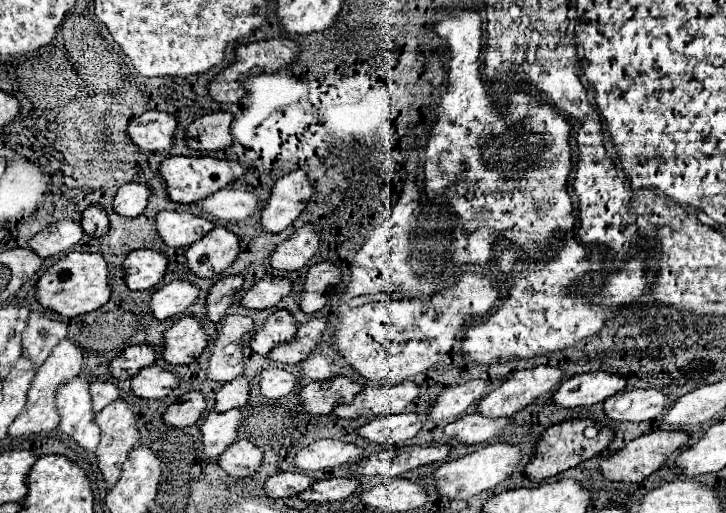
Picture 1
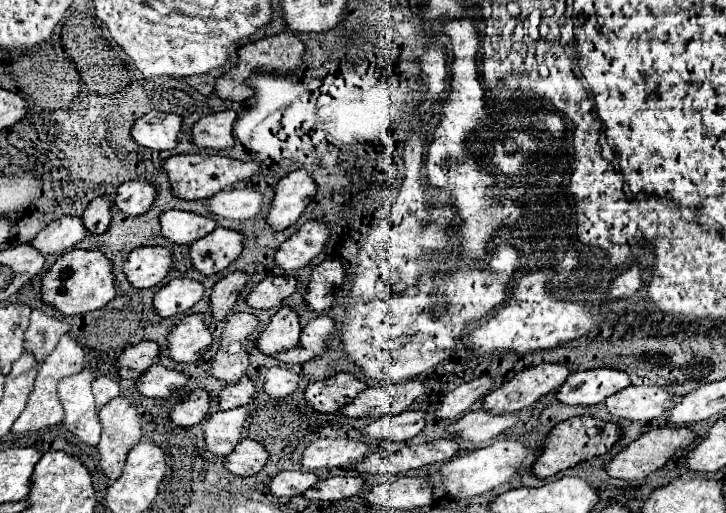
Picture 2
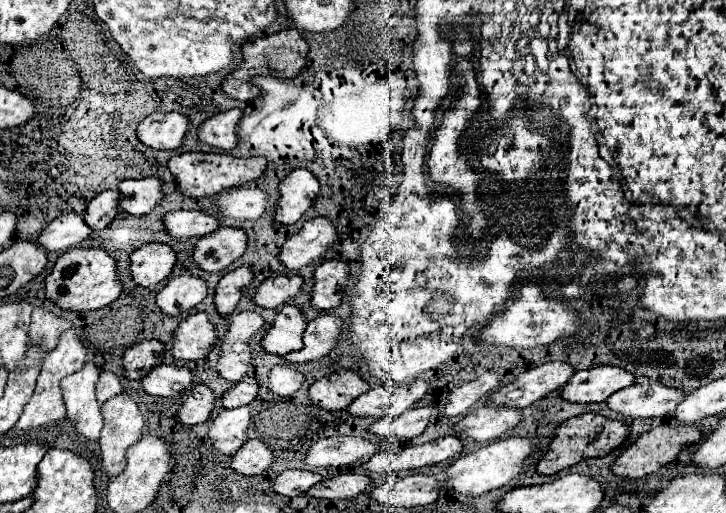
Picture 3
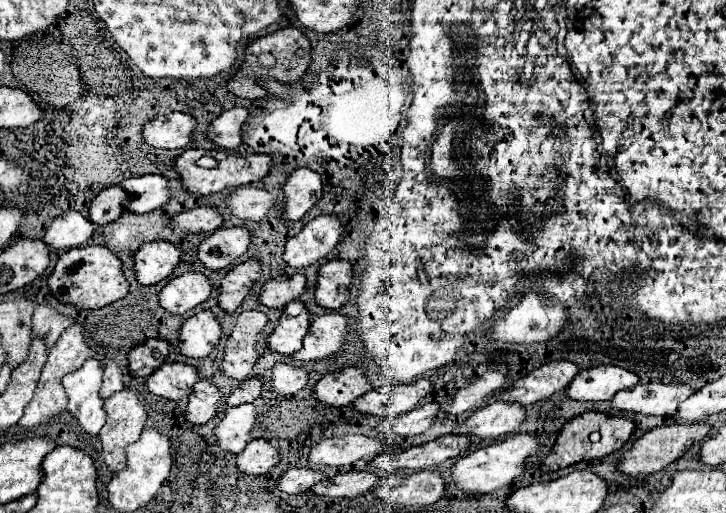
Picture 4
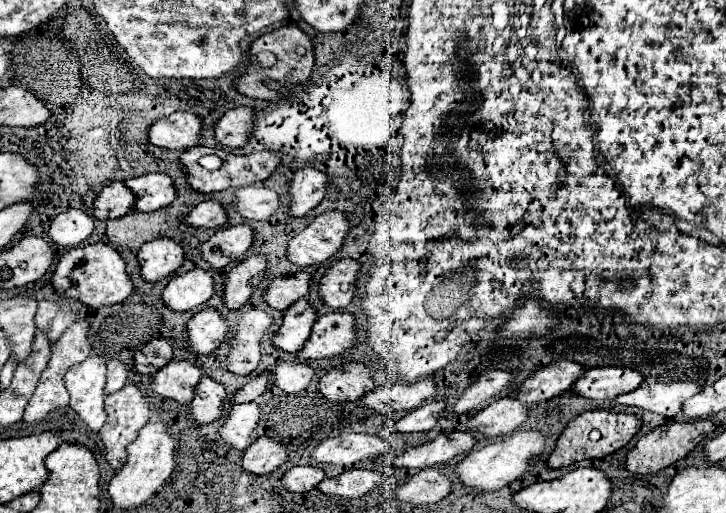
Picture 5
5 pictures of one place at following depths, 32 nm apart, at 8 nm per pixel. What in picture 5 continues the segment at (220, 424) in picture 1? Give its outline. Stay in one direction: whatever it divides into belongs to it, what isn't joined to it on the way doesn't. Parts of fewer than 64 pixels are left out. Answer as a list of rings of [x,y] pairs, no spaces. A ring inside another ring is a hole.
[[[256,402],[232,406],[224,424],[218,428],[222,442],[234,450],[244,450],[252,444],[252,430],[258,426],[260,406]]]

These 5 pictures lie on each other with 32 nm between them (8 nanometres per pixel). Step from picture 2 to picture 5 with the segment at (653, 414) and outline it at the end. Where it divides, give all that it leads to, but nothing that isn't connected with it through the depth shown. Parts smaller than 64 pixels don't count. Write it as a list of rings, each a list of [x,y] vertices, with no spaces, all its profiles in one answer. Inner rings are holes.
[[[694,382],[640,384],[636,390],[616,396],[614,404],[632,406],[632,408],[662,414],[666,418],[674,418],[680,414],[680,404],[684,404],[684,400],[694,396],[698,390],[700,386]]]

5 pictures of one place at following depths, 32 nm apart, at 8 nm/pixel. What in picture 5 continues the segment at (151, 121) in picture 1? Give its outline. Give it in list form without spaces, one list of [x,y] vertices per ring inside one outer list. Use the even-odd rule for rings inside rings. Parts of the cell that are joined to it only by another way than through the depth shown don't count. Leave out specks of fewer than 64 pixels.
[[[172,112],[148,126],[148,142],[168,150],[188,150],[198,144],[202,120],[190,112]]]

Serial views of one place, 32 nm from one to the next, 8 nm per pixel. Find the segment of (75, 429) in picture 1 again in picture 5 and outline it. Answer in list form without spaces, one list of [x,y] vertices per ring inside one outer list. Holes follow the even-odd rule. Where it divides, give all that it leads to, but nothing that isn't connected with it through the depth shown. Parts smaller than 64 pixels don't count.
[[[90,356],[64,376],[64,386],[70,394],[70,408],[82,418],[88,430],[98,432],[106,420],[104,412],[104,384],[106,360]]]

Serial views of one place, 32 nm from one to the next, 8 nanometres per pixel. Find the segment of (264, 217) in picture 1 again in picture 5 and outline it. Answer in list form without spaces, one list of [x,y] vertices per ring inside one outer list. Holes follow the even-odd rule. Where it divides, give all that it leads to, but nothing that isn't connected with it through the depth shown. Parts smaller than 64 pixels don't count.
[[[300,168],[294,172],[288,186],[290,192],[290,216],[302,218],[308,210],[318,206],[326,194],[326,176],[314,168]]]

